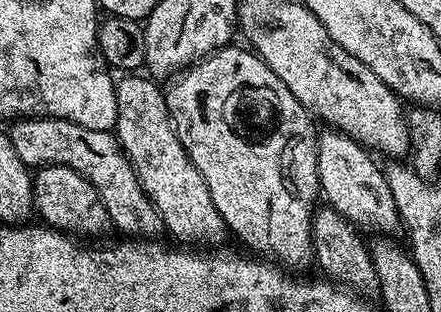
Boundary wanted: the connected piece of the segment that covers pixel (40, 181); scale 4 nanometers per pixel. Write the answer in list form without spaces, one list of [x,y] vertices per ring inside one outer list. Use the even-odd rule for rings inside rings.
[[[48,165],[47,167],[38,167],[33,172],[34,180],[34,211],[42,214],[41,222],[47,227],[52,227],[56,231],[64,231],[71,237],[86,237],[82,235],[102,235],[106,227],[111,226],[108,213],[104,209],[104,201],[100,201],[100,193],[76,169],[68,169],[64,165]]]

